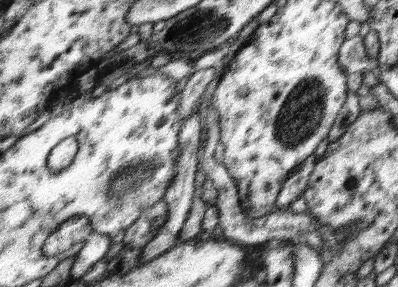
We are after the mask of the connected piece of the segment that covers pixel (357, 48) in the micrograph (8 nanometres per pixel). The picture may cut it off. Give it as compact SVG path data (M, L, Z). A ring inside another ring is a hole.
M355 35L349 39L345 38L338 52L338 61L347 76L356 72L362 74L364 72L378 72L381 67L378 59L374 61L368 57L363 38L360 35Z

